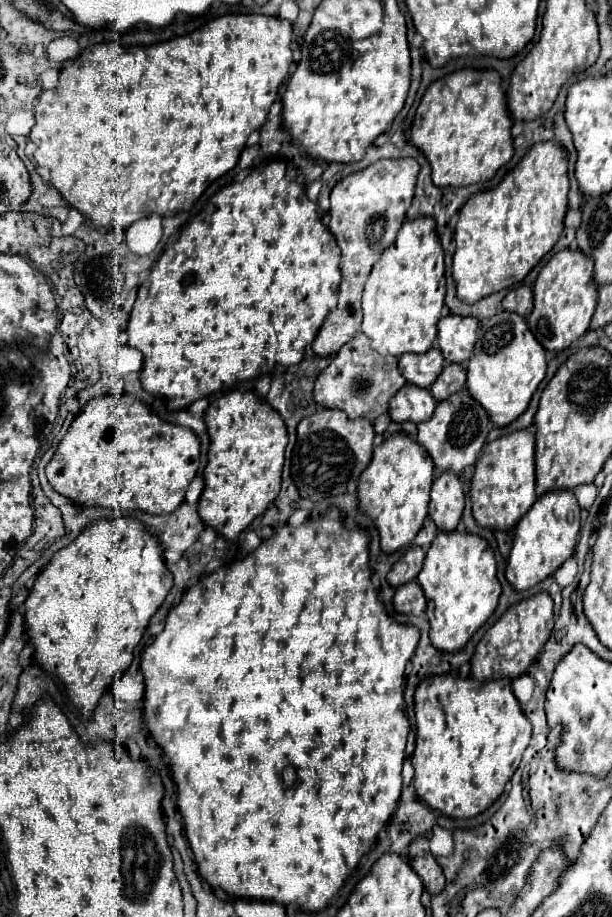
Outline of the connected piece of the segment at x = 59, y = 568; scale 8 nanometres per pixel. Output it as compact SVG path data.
M120 517L114 521L98 519L84 527L80 535L66 547L54 553L46 569L36 579L26 603L24 619L30 643L34 645L34 659L48 673L56 675L68 689L82 717L90 719L102 693L118 679L132 663L134 647L142 633L172 589L172 573L166 567L164 545L154 537L146 525L134 517Z

